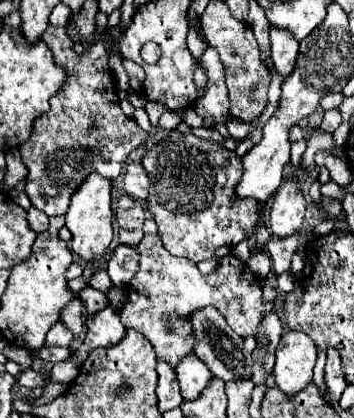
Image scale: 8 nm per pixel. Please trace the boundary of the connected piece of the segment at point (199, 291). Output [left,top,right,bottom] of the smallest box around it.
[120,235,274,369]

